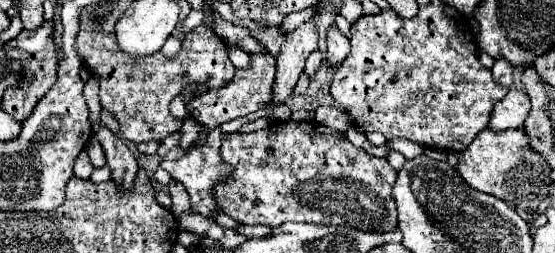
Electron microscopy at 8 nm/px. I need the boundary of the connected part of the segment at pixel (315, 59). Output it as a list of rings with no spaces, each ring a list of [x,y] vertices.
[[[315,50],[315,52],[311,52],[309,54],[309,58],[307,58],[307,64],[305,64],[305,74],[309,76],[309,78],[313,78],[313,74],[319,70],[319,66],[321,66],[321,52],[319,50]]]

